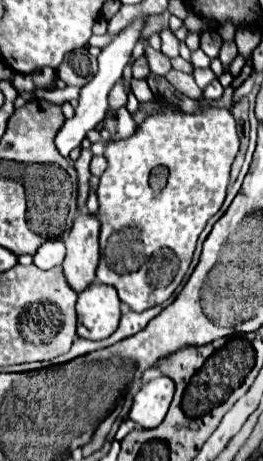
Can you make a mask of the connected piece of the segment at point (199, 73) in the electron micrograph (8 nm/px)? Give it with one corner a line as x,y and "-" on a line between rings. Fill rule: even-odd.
196,68
192,76
194,76
196,84
200,86
200,90
204,90
204,88
206,88
206,86
208,86
208,84
210,84
214,78
216,78
216,76
214,76
214,72
212,72
210,68
206,68
206,70
202,70
202,68

